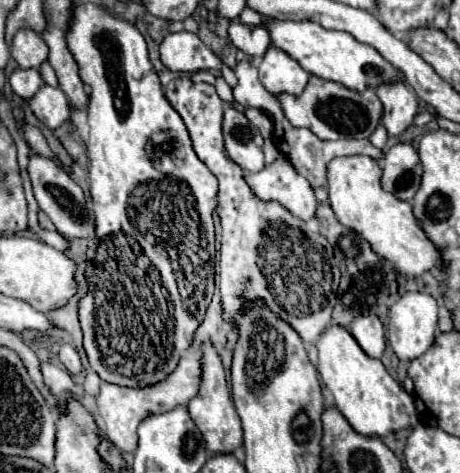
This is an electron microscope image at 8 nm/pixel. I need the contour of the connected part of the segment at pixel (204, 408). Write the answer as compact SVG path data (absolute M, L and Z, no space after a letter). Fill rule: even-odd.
M209 341L201 345L201 385L199 385L199 393L189 401L187 409L193 417L193 421L197 423L197 427L201 429L209 451L231 453L243 443L241 421L239 421L239 415L235 411L235 403L233 403L229 387L227 387L227 379L225 379L221 359L219 359L213 343L209 343Z

